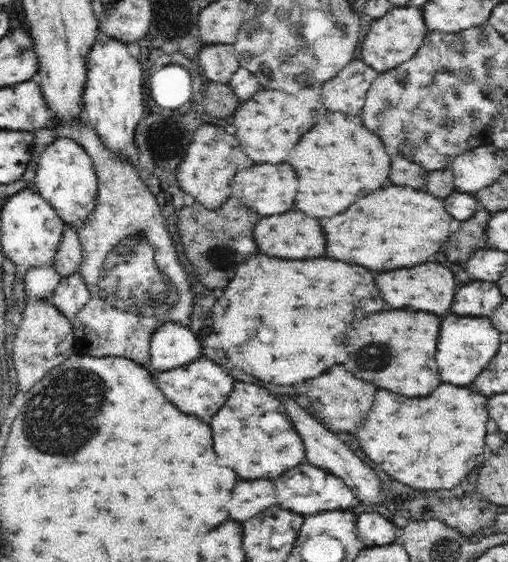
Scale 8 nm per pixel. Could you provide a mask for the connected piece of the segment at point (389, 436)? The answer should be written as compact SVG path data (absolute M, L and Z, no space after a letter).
M440 384L426 398L406 398L378 390L374 406L358 434L360 446L388 476L416 490L450 490L476 468L476 460L486 448L488 399L470 388L450 384Z

